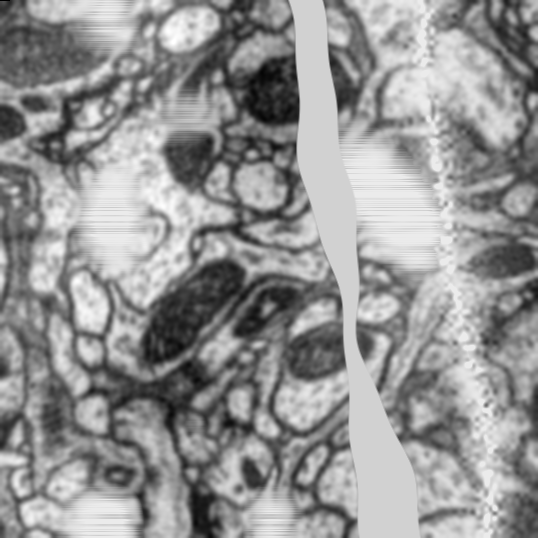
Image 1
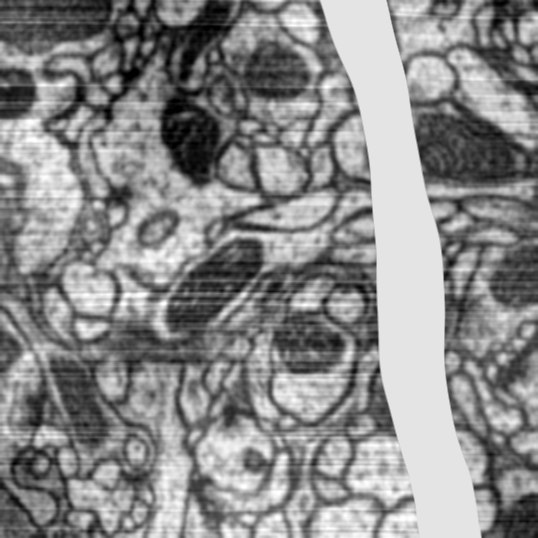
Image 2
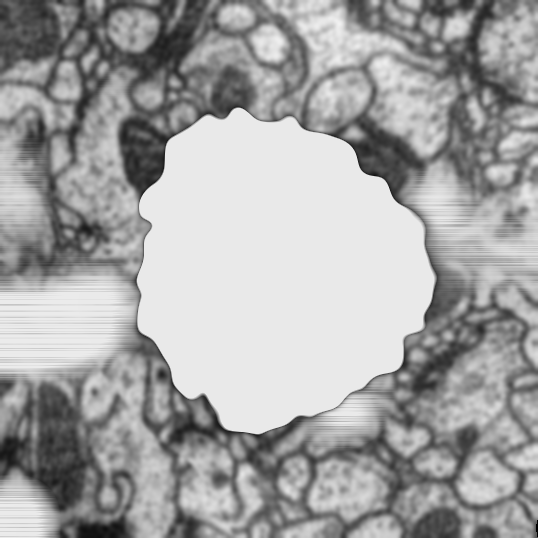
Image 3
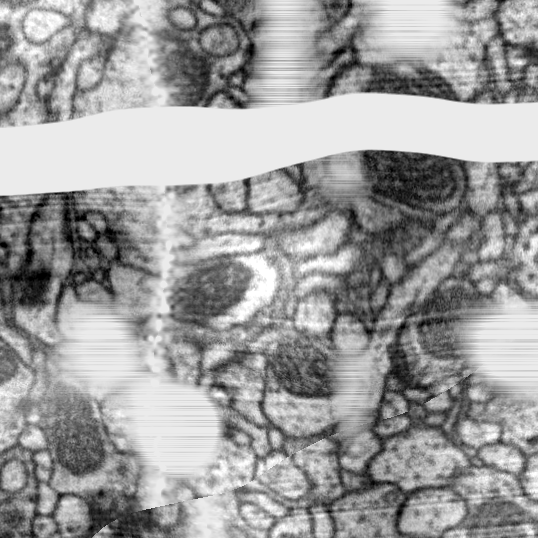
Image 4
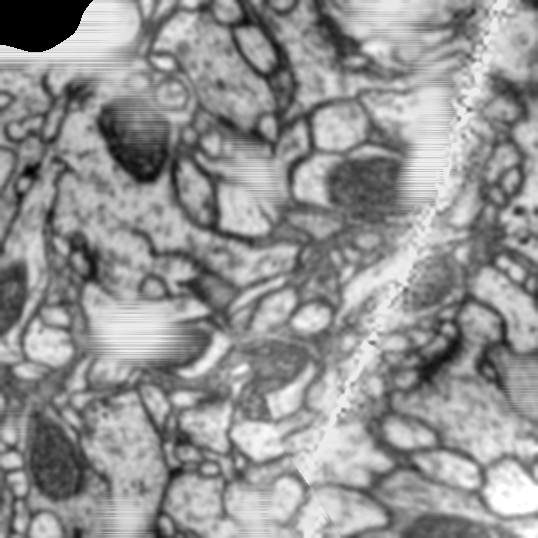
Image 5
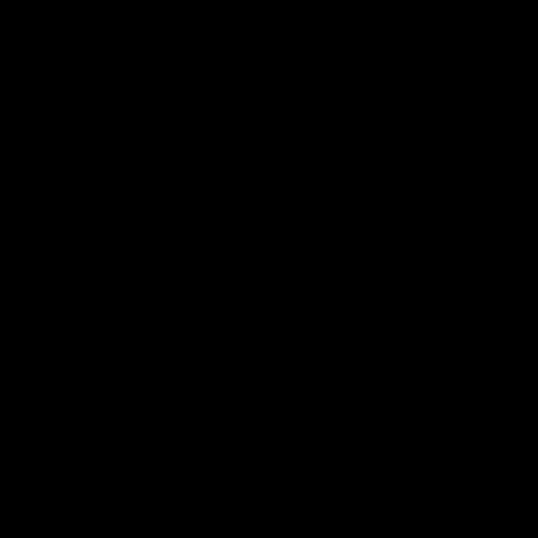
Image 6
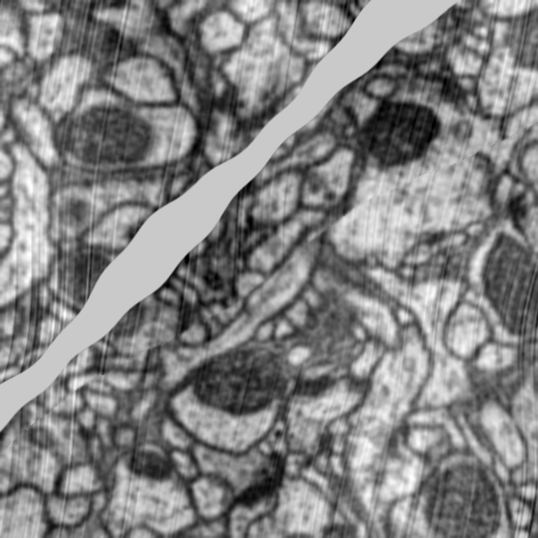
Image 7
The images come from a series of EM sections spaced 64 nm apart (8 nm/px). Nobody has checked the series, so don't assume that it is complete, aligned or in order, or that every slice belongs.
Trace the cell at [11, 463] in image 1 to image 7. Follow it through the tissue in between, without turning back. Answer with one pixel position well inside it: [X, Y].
[528, 492]

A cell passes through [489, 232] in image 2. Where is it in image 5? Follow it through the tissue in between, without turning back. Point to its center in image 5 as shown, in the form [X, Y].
[353, 256]

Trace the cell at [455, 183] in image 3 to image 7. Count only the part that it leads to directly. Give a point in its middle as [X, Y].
[58, 92]

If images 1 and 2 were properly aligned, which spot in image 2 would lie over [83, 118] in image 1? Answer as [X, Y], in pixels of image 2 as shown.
[91, 91]

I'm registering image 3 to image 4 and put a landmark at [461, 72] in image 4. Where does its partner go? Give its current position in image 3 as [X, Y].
[425, 118]

